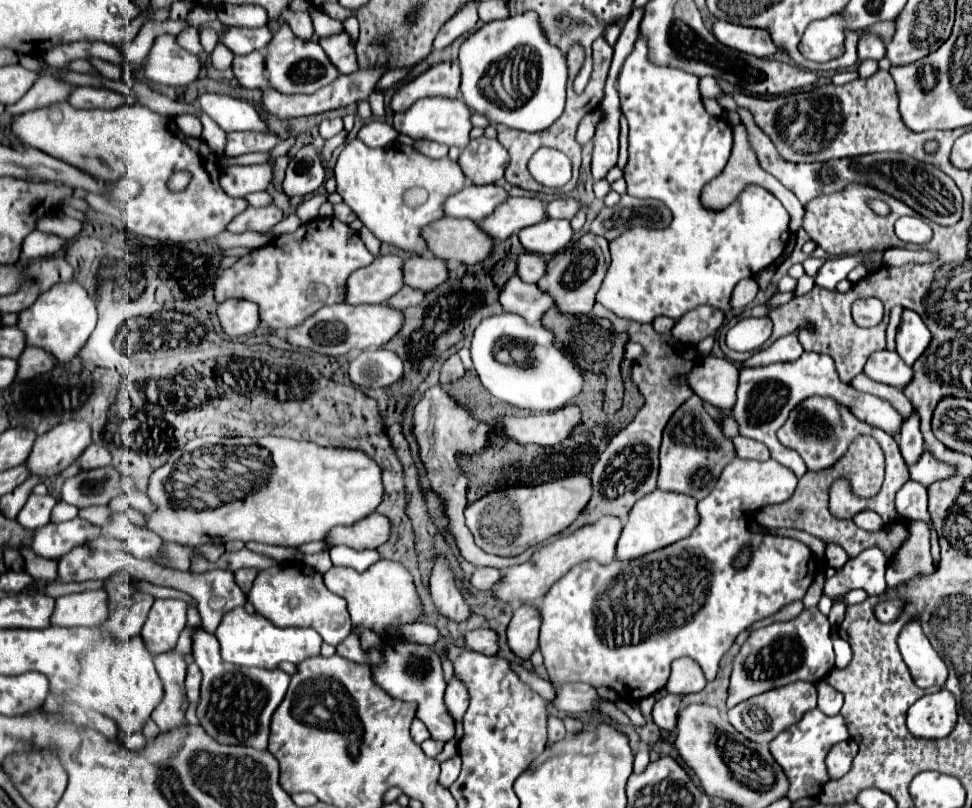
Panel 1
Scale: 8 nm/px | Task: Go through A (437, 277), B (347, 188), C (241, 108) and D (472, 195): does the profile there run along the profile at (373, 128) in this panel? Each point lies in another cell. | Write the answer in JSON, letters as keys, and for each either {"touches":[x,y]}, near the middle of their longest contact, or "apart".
{"A":"apart","B":{"touches":[372,146]},"C":"apart","D":"apart"}

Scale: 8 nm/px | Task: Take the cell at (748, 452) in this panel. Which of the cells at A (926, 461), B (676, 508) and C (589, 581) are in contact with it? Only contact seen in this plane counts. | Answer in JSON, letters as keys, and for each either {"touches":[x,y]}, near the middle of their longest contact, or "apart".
{"A":"apart","B":"apart","C":{"touches":[752,459]}}

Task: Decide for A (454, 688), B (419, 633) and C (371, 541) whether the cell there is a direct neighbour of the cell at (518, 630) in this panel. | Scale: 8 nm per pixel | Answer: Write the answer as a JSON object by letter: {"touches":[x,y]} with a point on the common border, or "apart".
{"A":"apart","B":"apart","C":"apart"}

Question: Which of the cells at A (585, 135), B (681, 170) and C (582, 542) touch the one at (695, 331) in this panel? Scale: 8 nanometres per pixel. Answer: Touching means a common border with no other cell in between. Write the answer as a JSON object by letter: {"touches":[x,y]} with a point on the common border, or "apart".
{"A":"apart","B":{"touches":[703,304]},"C":"apart"}

